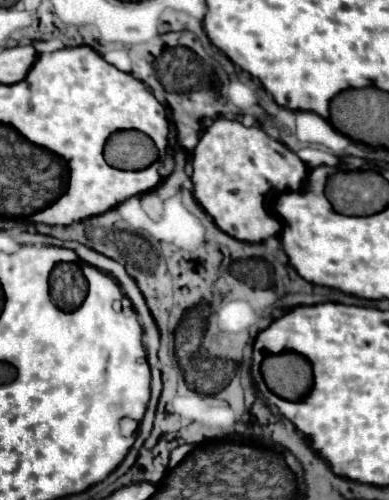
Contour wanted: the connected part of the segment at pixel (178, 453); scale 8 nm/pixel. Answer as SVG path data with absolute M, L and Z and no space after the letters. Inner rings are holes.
M184 444L175 448L170 454L168 468L172 470L176 466L178 466L178 464L180 464L180 462L182 462L182 460L192 451L193 446L188 444Z

